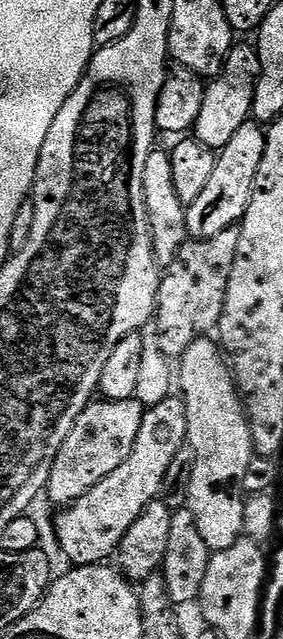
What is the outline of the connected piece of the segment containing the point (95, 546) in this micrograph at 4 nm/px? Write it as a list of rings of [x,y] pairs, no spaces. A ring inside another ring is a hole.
[[[179,397],[167,398],[162,400],[162,404],[154,404],[145,409],[140,435],[130,456],[126,456],[126,460],[122,460],[122,464],[118,468],[114,468],[114,472],[110,472],[110,476],[106,476],[98,484],[94,484],[94,488],[90,488],[90,492],[86,492],[86,496],[82,496],[71,506],[63,507],[55,515],[54,523],[60,546],[67,556],[70,556],[73,567],[107,563],[111,559],[108,557],[111,554],[113,557],[119,551],[126,532],[130,532],[130,524],[134,524],[138,520],[138,516],[142,516],[142,512],[151,502],[155,502],[161,497],[166,480],[166,468],[170,468],[178,448],[186,445],[187,440],[188,409]]]

